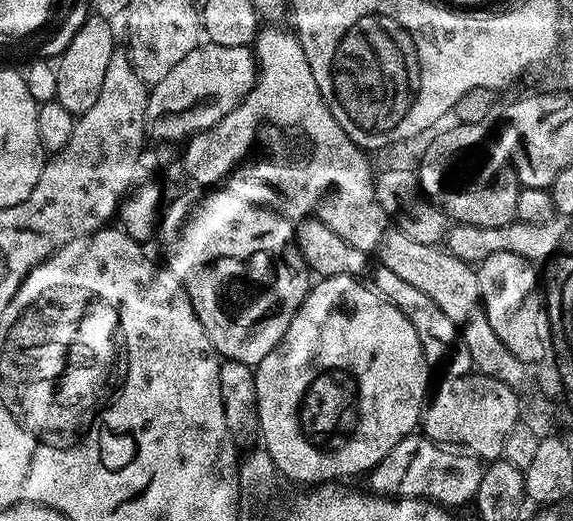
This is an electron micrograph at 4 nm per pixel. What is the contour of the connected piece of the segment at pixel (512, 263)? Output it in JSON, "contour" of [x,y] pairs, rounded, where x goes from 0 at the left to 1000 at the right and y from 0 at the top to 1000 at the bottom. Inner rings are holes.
{"contour":[[[859,488],[832,509],[841,585],[852,603],[852,618],[873,656],[901,679],[920,702],[962,681],[958,614],[953,585],[942,559],[942,522],[927,501],[908,495],[908,488]]]}

